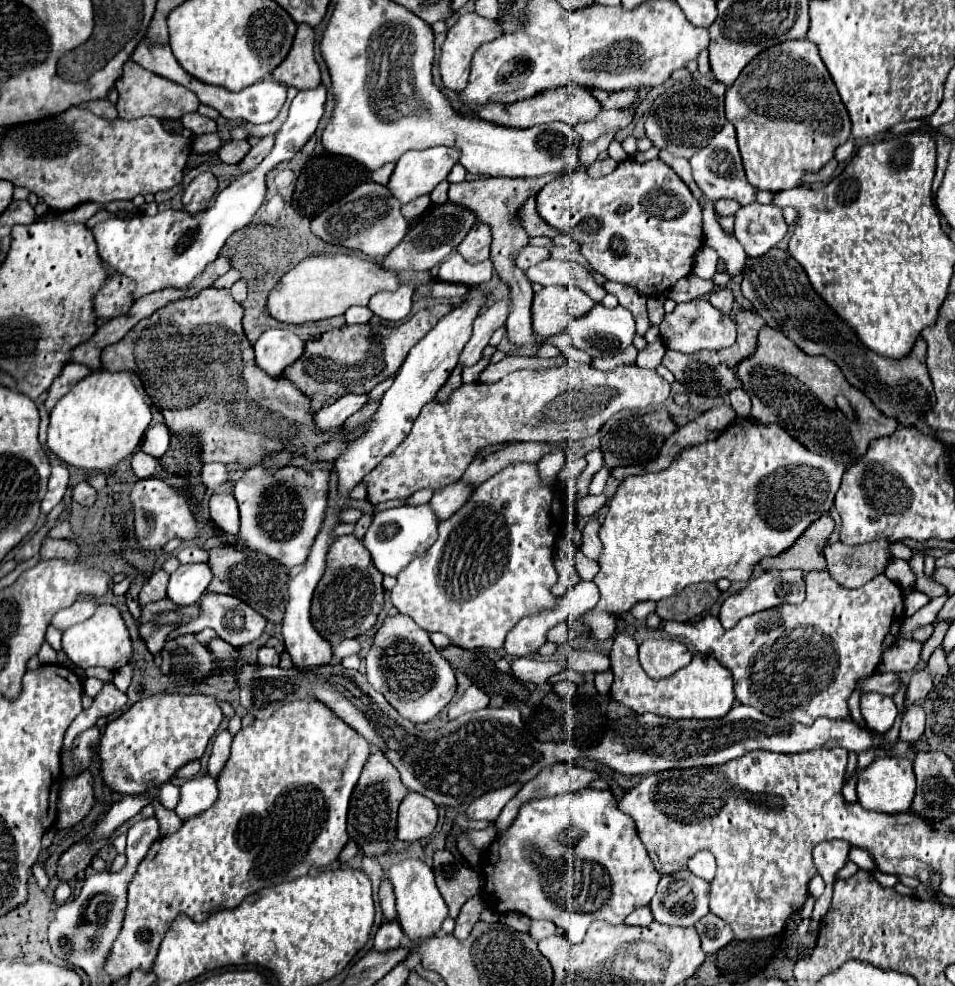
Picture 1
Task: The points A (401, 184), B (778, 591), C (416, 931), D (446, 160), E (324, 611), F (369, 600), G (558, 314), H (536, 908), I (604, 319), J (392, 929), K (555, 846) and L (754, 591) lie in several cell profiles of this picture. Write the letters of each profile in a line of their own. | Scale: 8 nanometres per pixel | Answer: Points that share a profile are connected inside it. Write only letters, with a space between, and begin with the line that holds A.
A D
B L
C
E F
G
H K
I
J

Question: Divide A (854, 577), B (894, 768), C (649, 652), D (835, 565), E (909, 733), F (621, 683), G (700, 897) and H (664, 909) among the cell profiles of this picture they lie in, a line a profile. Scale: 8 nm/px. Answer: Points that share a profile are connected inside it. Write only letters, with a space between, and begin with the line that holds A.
A D
B
C
E
F
G H

